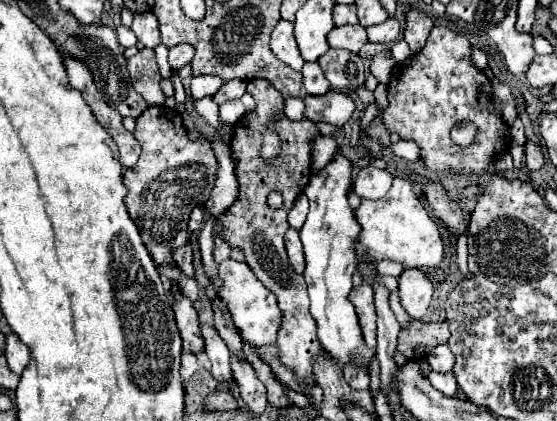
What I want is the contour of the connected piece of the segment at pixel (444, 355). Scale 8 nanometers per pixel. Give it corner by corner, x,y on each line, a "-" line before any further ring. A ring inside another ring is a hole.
447,344
433,348
433,352
427,356
431,368
435,372
451,372
453,364
455,364
455,354
451,352
451,348

